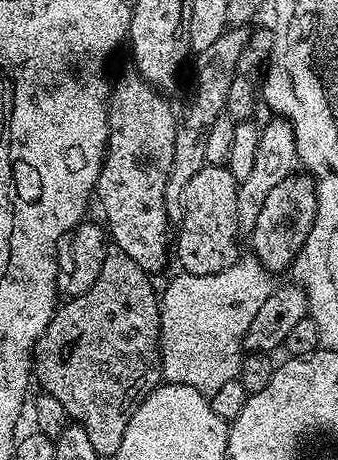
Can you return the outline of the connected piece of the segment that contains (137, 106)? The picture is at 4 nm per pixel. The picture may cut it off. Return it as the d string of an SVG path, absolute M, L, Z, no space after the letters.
M130 72L131 74L123 74L119 79L114 79L113 85L109 90L109 105L107 107L107 152L103 155L103 167L99 173L99 179L95 185L94 197L97 202L103 205L103 214L107 217L106 229L109 231L114 245L121 251L125 252L125 256L130 256L137 264L141 264L141 268L146 270L148 274L155 276L157 272L167 262L167 254L169 258L169 242L167 246L167 229L169 223L167 221L167 209L165 208L165 184L169 180L169 168L173 168L173 148L175 147L175 127L177 125L177 110L167 103L168 95L155 89L154 86L139 75L138 72Z

